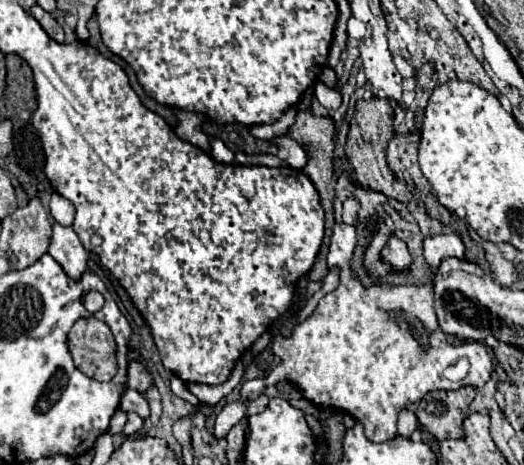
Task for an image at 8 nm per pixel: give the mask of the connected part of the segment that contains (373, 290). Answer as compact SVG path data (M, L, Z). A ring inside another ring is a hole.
M337 223L333 229L327 265L341 267L341 283L335 291L327 293L313 315L305 319L301 325L293 329L291 337L273 337L273 353L281 357L281 363L265 377L253 379L251 383L243 383L239 391L239 399L251 401L263 393L265 387L275 385L279 381L291 381L301 391L303 397L315 405L325 409L343 409L351 413L365 427L365 435L369 441L383 443L397 435L397 415L411 403L417 403L425 393L435 389L461 389L461 387L483 387L493 371L493 361L487 347L479 341L449 345L445 341L445 333L439 329L435 309L433 309L433 285L421 287L389 287L389 285L373 285L363 287L359 279L351 273L351 259L357 245L357 229L353 225ZM459 359L469 361L469 371L465 379L451 381L445 377L445 369L453 367Z

